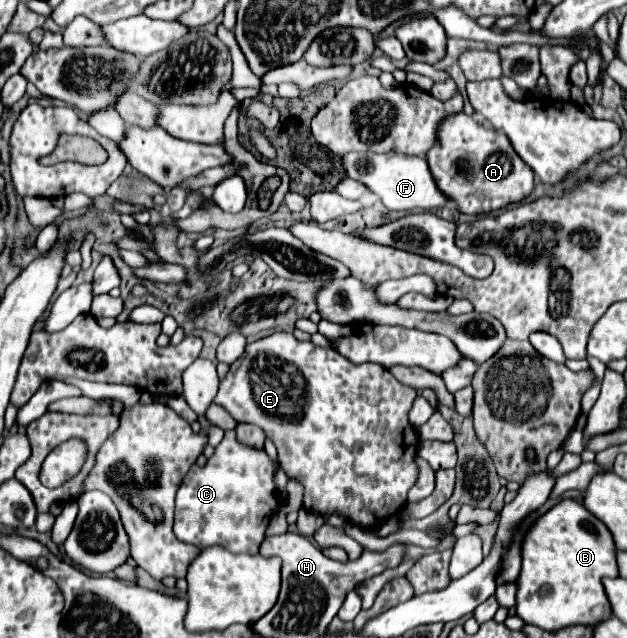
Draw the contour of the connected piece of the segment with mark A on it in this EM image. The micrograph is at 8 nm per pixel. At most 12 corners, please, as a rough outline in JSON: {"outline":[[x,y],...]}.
{"outline":[[466,113],[426,153],[460,213],[522,201],[532,169]]}

